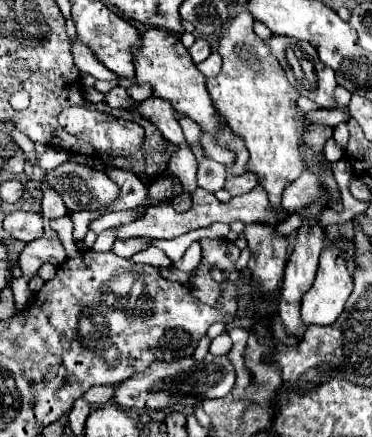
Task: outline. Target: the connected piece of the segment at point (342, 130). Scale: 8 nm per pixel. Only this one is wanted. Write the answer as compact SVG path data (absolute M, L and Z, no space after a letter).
M339 123L337 127L335 127L335 135L333 135L333 139L335 139L335 143L345 151L347 149L347 141L349 141L349 131L347 131L347 125L345 123Z

